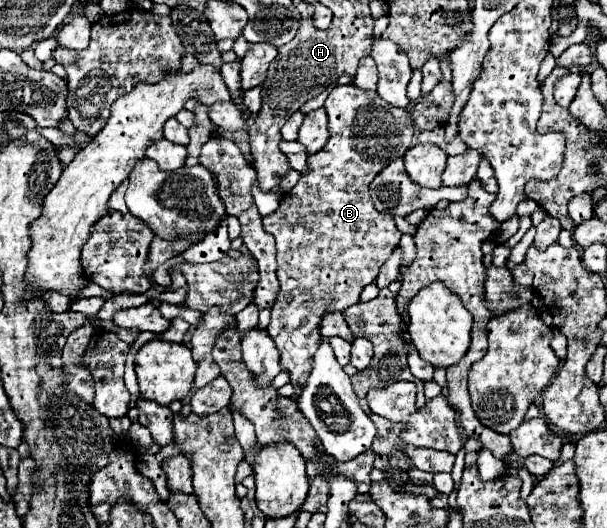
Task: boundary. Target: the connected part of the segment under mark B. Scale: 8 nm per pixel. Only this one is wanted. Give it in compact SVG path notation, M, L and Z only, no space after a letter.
M336 85L324 103L324 109L330 119L330 139L324 145L324 151L308 155L310 171L300 177L292 191L284 193L280 207L272 215L264 217L264 229L276 239L276 275L280 281L280 295L272 305L268 335L274 339L280 351L282 369L290 371L290 383L298 383L300 389L312 371L312 357L318 349L318 323L322 313L326 309L344 311L354 305L354 299L360 299L366 283L376 279L382 263L390 257L392 249L402 237L402 233L394 227L392 217L378 215L374 209L368 195L368 185L382 167L412 147L414 135L412 117L406 109L392 107L376 91L364 91L356 85Z

